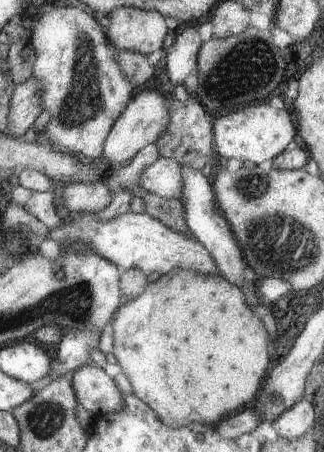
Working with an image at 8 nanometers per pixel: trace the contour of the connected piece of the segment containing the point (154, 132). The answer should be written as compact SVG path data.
M144 90L138 96L134 95L107 135L102 157L106 158L108 163L114 167L116 164L132 161L142 151L142 148L156 143L169 122L168 105L169 102L164 101L162 94L156 90Z

